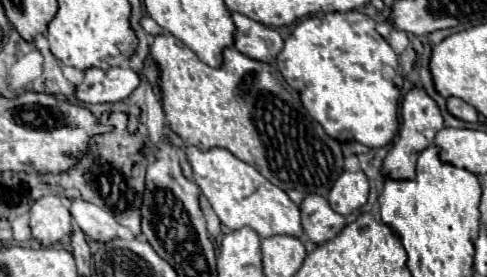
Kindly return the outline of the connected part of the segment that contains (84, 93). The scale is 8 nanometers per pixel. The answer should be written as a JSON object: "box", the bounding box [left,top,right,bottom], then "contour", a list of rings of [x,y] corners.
{"box":[76,67,140,103],"contour":[[[112,67],[108,71],[88,69],[76,97],[84,103],[114,103],[126,99],[140,85],[140,75],[130,67]]]}

